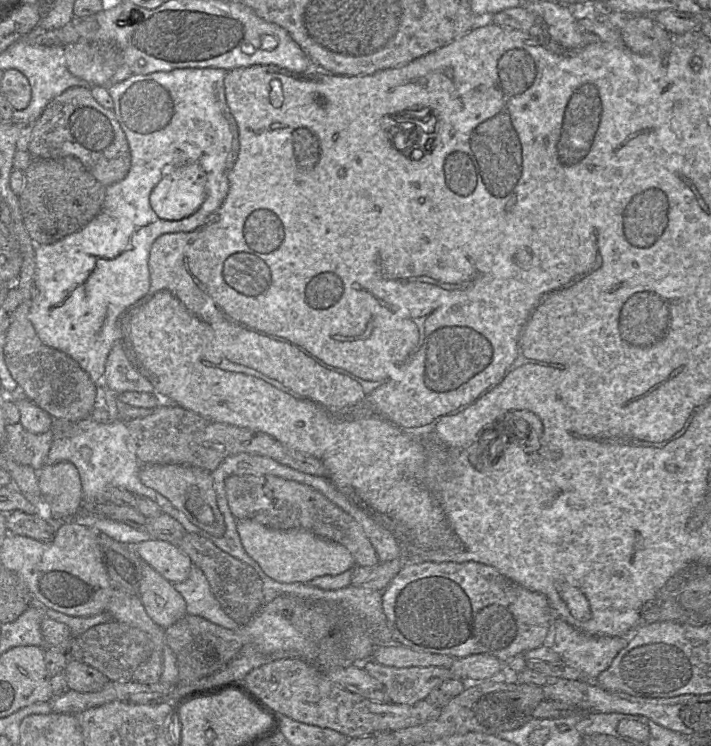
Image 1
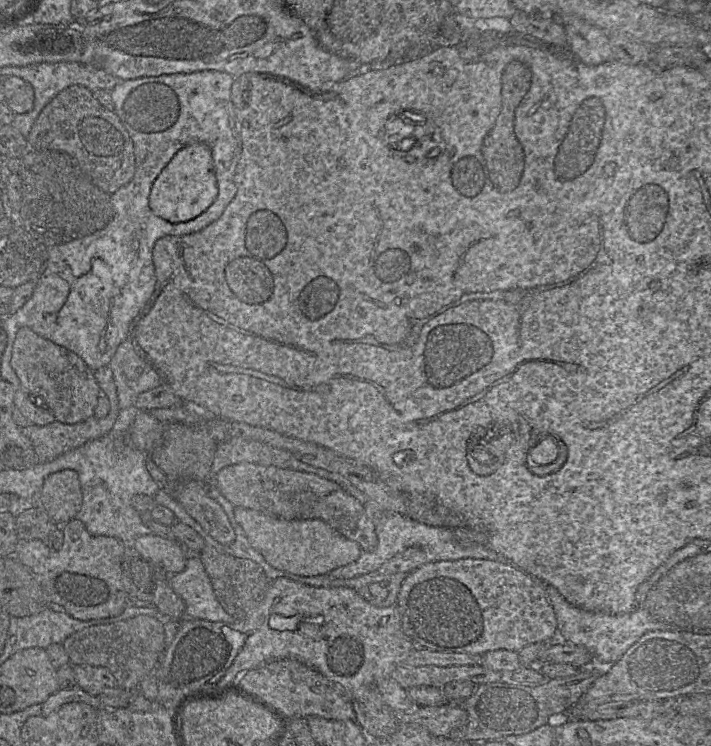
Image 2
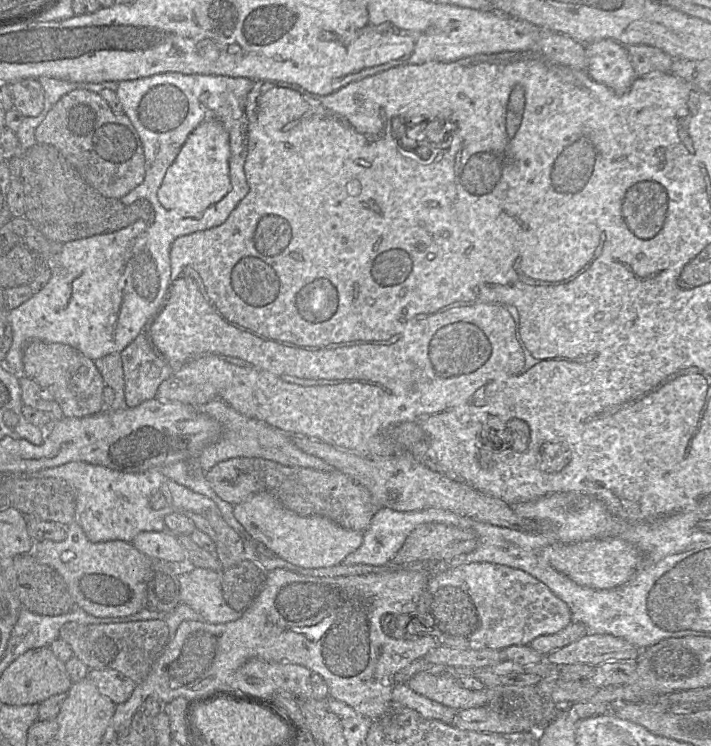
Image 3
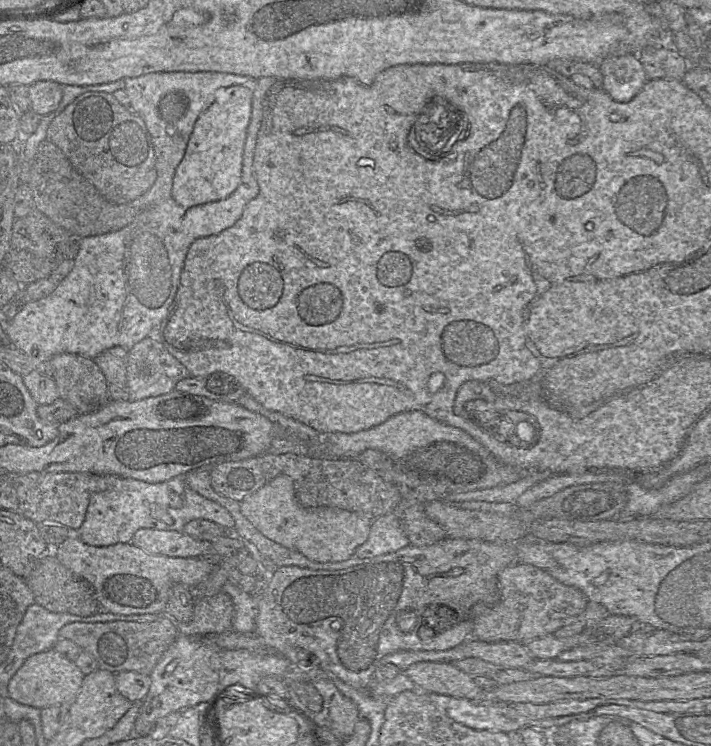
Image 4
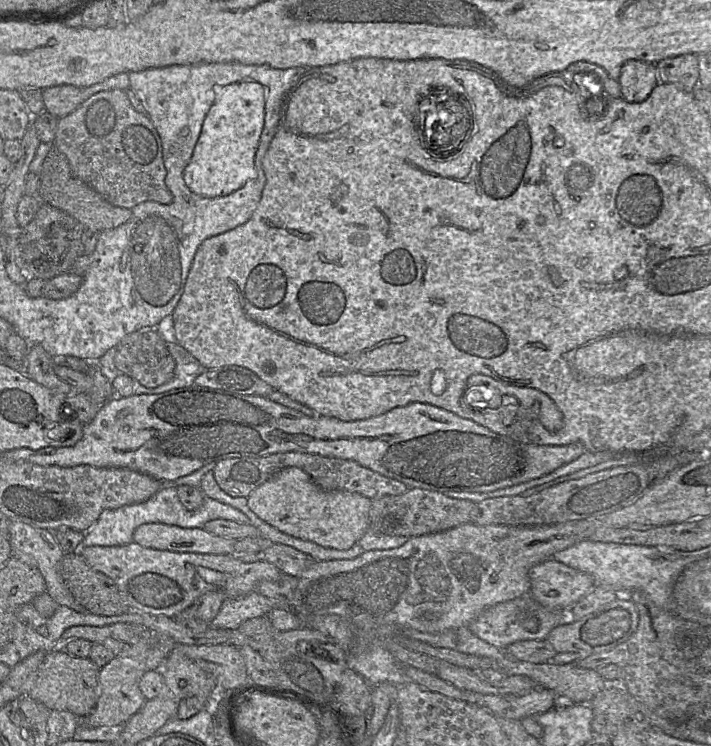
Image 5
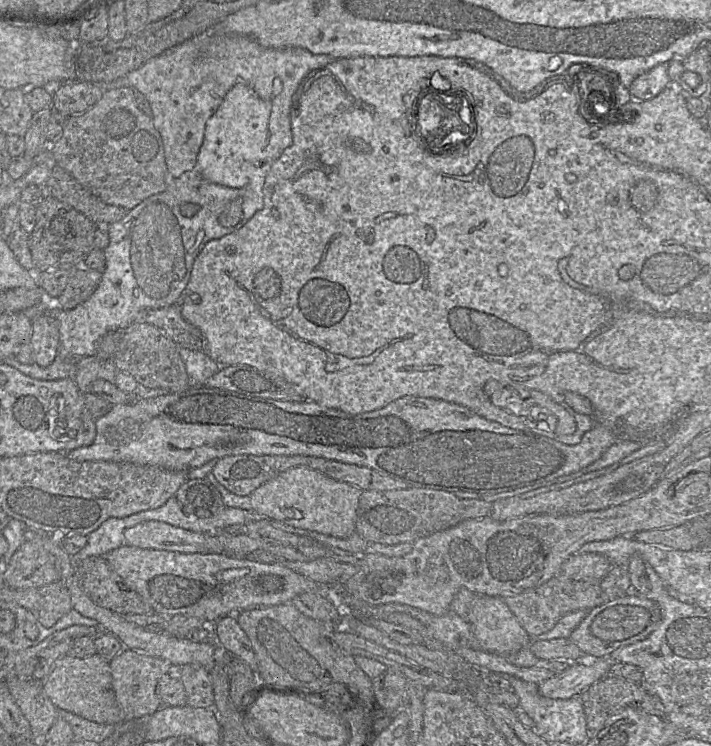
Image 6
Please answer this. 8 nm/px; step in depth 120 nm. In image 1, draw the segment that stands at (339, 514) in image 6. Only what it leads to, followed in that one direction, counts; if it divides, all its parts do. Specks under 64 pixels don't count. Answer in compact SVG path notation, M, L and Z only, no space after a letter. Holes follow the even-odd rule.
M247 519L237 520L237 529L247 553L278 582L307 583L318 576L337 575L355 566L354 558L345 546L307 530L276 530Z

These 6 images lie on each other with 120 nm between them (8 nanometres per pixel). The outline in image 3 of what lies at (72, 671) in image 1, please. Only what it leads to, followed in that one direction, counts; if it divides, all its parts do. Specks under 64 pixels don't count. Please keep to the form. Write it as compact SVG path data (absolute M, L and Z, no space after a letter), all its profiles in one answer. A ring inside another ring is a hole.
M90 669L87 677L95 683L102 695L116 705L126 702L137 686L133 680L113 669Z

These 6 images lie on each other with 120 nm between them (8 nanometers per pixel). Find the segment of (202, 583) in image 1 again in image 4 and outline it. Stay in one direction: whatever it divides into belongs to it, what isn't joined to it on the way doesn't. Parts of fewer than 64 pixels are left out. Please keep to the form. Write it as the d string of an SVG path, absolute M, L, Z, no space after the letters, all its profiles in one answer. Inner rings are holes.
M229 581L224 584L221 591L230 595L234 604L232 629L241 633L254 632L261 595L245 593Z

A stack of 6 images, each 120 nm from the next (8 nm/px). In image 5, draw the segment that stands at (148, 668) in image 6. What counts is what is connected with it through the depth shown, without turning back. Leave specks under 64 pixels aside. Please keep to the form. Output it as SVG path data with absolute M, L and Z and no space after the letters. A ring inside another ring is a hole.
M123 657L112 659L99 671L99 692L96 706L89 715L80 718L80 723L93 728L125 724L147 701L139 688L139 681L146 671L148 669L144 669L143 664L133 659Z

